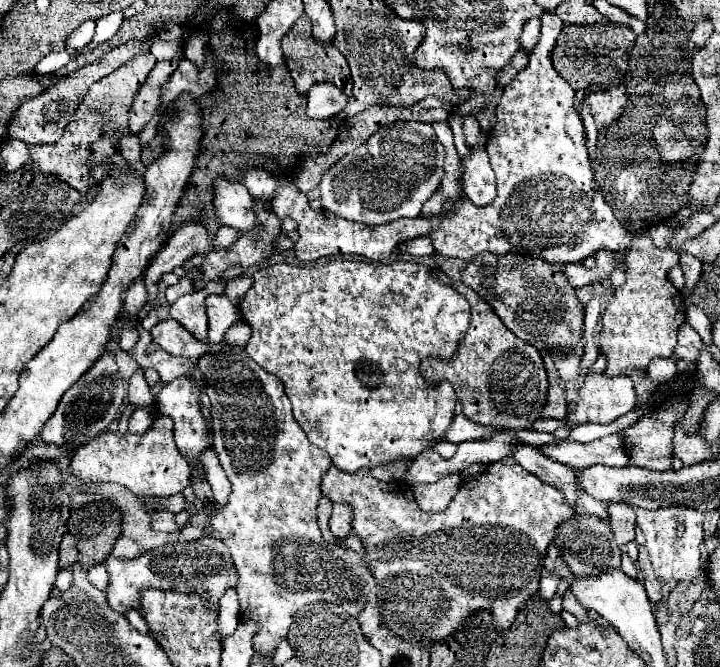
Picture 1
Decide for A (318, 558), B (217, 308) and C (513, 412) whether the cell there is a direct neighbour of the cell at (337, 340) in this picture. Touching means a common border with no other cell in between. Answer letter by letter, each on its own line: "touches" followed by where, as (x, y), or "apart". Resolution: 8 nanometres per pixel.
A: touches (291, 405)
B: touches (239, 313)
C: touches (457, 343)

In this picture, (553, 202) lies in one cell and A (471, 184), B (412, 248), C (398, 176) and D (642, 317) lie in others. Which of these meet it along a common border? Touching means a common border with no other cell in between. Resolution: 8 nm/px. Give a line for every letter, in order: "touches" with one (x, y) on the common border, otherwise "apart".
A: touches (494, 175)
B: touches (419, 237)
C: touches (365, 223)
D: touches (631, 243)

